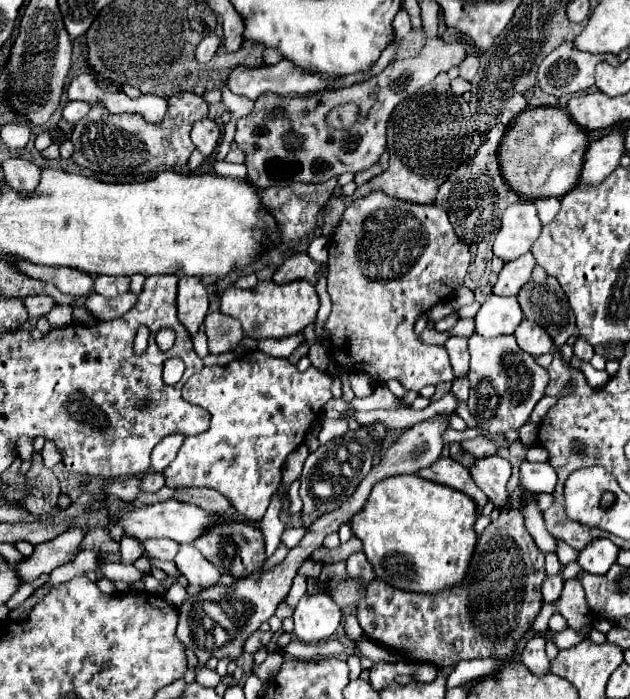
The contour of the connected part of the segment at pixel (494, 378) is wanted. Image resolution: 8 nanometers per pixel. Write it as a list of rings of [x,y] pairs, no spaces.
[[[475,333],[467,337],[467,347],[471,353],[469,369],[469,411],[489,433],[505,433],[507,429],[519,429],[527,423],[529,413],[543,397],[549,383],[549,375],[543,367],[535,363],[531,355],[519,351],[513,335],[499,335],[495,339],[483,339]]]

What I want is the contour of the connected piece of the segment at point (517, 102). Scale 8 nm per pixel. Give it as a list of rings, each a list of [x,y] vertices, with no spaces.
[[[521,93],[513,95],[513,97],[507,101],[507,107],[505,107],[505,113],[503,113],[503,117],[501,117],[501,123],[503,123],[505,127],[509,127],[509,123],[511,123],[517,115],[521,115],[527,107],[529,107],[529,105],[527,105],[527,101],[525,101],[525,97],[523,97]]]

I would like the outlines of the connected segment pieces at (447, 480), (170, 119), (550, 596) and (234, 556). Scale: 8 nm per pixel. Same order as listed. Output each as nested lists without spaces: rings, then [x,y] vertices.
[[[439,457],[433,465],[429,465],[425,469],[419,469],[417,475],[427,479],[427,481],[435,481],[435,483],[447,485],[451,489],[463,491],[465,495],[475,499],[479,513],[481,513],[483,505],[487,503],[487,495],[483,495],[483,491],[473,483],[469,471],[461,463],[453,461],[451,457]]]
[[[177,93],[169,99],[165,119],[153,125],[143,121],[139,115],[113,115],[101,103],[95,103],[73,127],[71,141],[75,151],[71,161],[79,167],[107,175],[153,175],[165,167],[183,167],[195,149],[189,139],[189,131],[197,121],[207,117],[207,111],[209,107],[199,95]]]
[[[561,575],[545,577],[543,587],[541,587],[541,591],[543,591],[543,599],[545,599],[545,601],[555,601],[555,599],[559,597],[559,593],[561,593],[561,587],[563,587],[563,579],[561,579]]]
[[[237,521],[235,523],[223,523],[223,527],[211,527],[203,539],[195,539],[191,543],[197,551],[203,553],[205,559],[209,559],[215,567],[219,567],[221,573],[229,573],[233,577],[247,577],[255,571],[261,569],[265,563],[265,537],[261,529],[253,527],[247,521]]]

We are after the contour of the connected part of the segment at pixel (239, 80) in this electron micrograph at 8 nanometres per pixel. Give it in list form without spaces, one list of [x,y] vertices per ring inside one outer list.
[[[283,59],[273,67],[235,67],[227,79],[227,85],[233,93],[257,101],[263,93],[305,95],[323,91],[327,87],[327,79],[309,71],[301,71]]]

